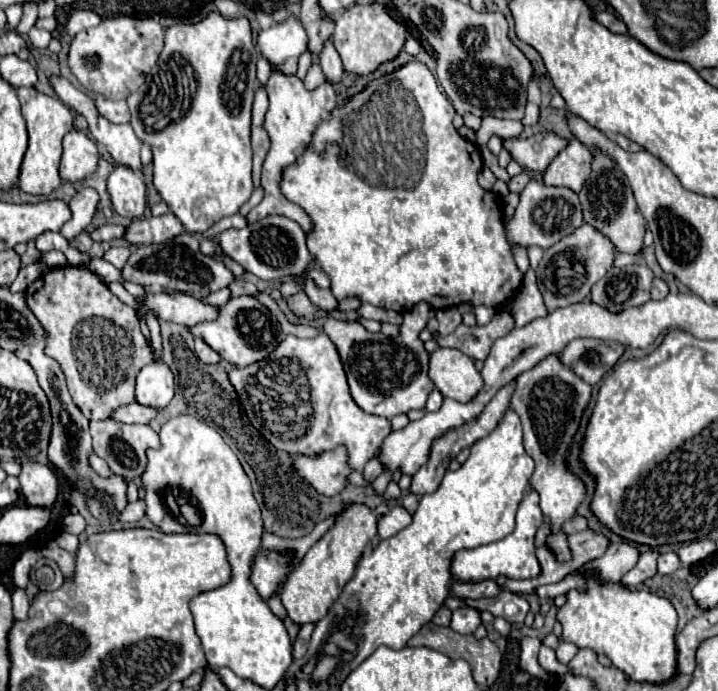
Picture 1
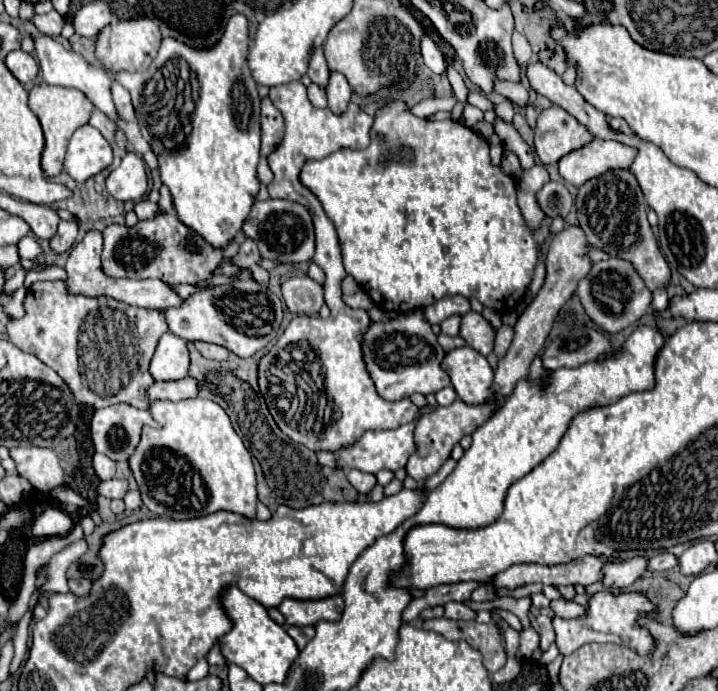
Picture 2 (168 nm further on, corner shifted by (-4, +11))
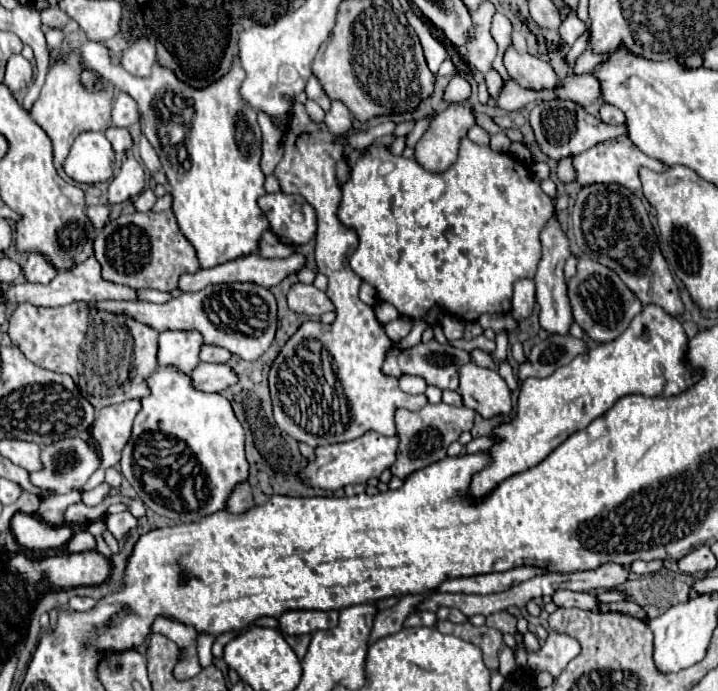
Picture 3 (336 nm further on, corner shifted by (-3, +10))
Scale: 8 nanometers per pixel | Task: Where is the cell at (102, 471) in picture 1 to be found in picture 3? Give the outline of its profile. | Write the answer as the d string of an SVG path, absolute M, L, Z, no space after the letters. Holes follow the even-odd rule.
M109 469L107 471L107 475L105 475L105 483L111 487L111 491L109 491L109 495L107 497L113 497L113 495L117 495L119 493L119 489L121 489L121 473L117 471L117 469Z

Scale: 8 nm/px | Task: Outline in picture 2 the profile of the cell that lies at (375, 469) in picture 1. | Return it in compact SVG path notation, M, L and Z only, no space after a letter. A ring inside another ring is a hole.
M348 470L348 480L350 484L360 492L360 494L366 494L374 488L376 484L376 476L374 474L366 474L366 472L360 472L360 470Z

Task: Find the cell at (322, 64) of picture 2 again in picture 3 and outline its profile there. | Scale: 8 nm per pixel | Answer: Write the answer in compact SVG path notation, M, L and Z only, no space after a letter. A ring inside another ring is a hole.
M311 77L311 79L307 81L305 93L307 93L307 99L315 101L315 103L325 111L325 113L329 111L329 107L331 107L331 99L323 93L323 87L319 85L319 81L315 81L315 77Z

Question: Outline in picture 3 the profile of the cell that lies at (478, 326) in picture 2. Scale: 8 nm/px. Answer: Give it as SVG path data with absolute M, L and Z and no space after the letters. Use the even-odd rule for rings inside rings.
M475 349L475 351L471 351L471 355L473 355L475 365L479 365L479 367L487 367L487 369L495 369L495 361L493 361L493 357L491 357L489 353L483 353L483 351Z

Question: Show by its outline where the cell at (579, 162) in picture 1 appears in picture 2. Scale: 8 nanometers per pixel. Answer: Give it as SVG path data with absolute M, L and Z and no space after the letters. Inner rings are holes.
M594 138L586 146L562 156L558 166L560 176L578 188L586 180L596 178L606 170L630 168L634 156L636 156L634 148L628 148L616 140Z

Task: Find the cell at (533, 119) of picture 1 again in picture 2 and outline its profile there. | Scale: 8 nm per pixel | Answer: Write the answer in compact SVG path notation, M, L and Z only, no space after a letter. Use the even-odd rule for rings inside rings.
M496 80L496 92L502 94L504 98L512 100L518 106L528 104L528 90L522 84L514 84L514 82L508 82L508 80Z

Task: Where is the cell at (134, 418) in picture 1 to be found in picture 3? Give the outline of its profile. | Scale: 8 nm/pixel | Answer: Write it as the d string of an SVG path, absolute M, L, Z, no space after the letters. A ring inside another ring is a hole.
M199 363L191 373L195 387L207 393L219 393L237 383L237 373L229 365L213 365L213 363Z

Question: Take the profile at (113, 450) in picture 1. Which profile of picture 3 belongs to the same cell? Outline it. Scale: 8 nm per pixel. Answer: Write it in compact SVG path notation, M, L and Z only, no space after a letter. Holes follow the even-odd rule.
M137 399L123 401L119 405L107 405L97 411L97 417L93 423L93 437L99 443L101 467L89 481L91 489L103 483L105 469L119 465L119 457L125 443L131 437L131 427L133 427L133 419L137 411L139 411Z

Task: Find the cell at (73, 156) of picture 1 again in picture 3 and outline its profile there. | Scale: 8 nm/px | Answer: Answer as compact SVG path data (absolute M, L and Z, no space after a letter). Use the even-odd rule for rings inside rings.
M87 131L75 139L63 169L73 181L103 183L113 177L113 163L113 149L105 133Z

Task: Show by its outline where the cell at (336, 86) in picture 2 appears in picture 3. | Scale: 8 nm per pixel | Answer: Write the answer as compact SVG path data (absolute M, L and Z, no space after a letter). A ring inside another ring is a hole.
M333 101L329 113L325 115L325 125L333 135L347 135L353 127L353 117L341 101Z

